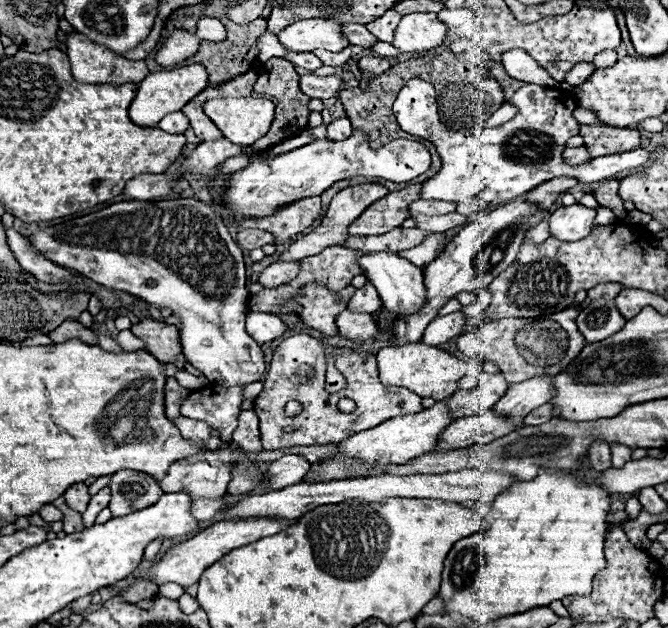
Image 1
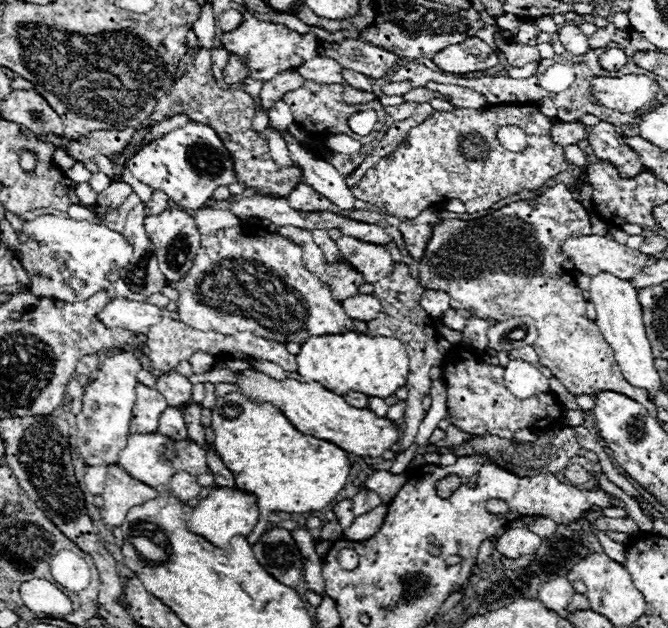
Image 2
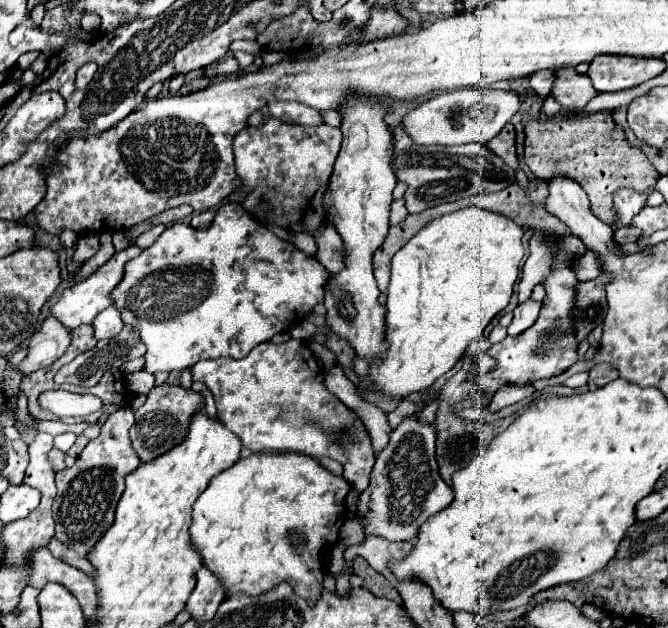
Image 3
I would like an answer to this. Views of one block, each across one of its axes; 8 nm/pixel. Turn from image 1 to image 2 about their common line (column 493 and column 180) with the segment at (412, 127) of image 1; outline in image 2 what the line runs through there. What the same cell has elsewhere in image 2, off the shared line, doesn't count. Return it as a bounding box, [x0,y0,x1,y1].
[128,122,236,212]

